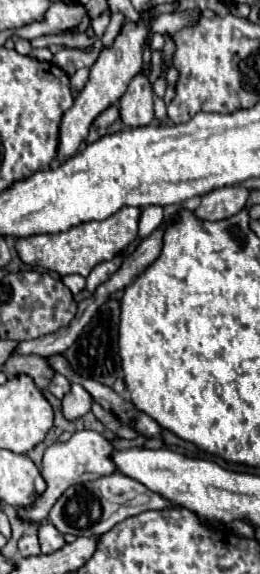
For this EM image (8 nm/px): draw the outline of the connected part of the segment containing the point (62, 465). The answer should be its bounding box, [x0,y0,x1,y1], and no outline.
[19,431,115,525]

